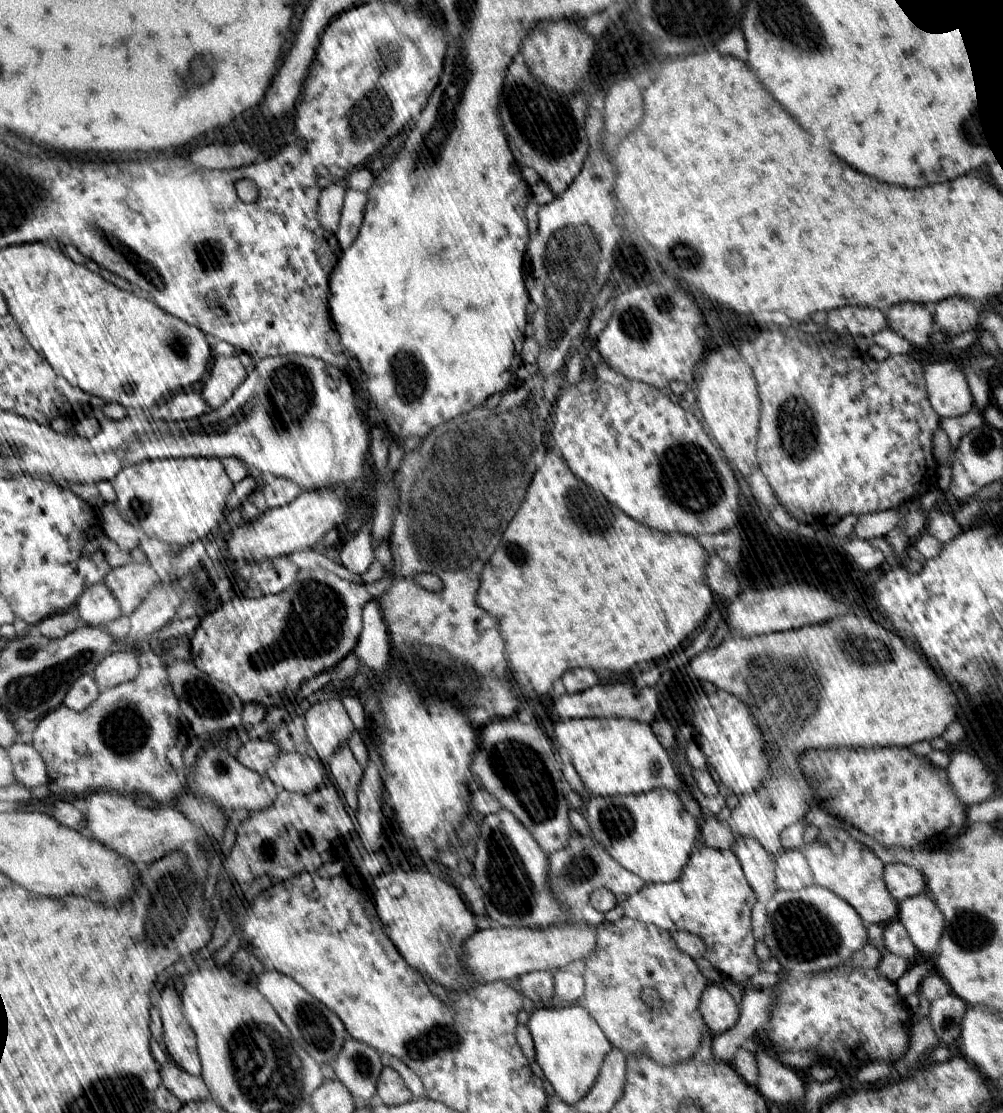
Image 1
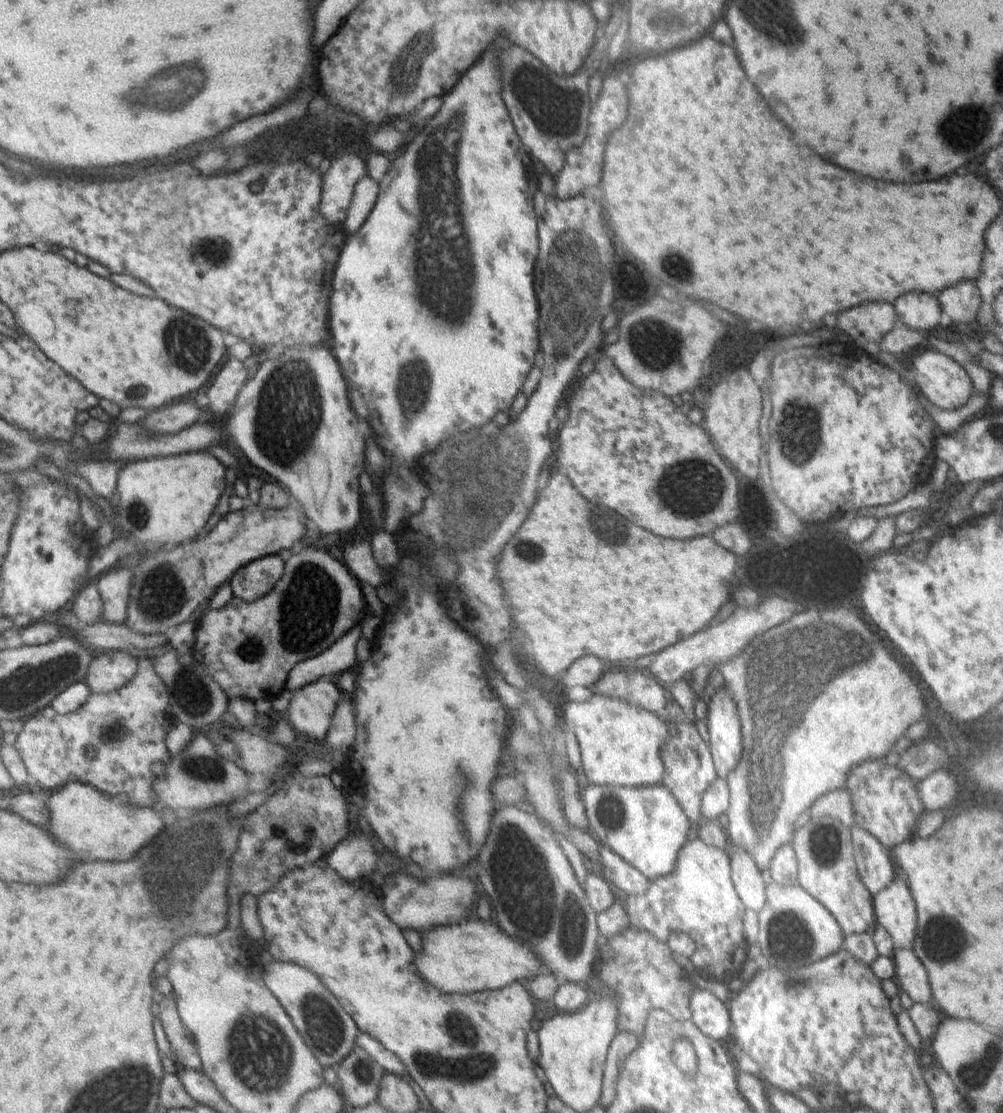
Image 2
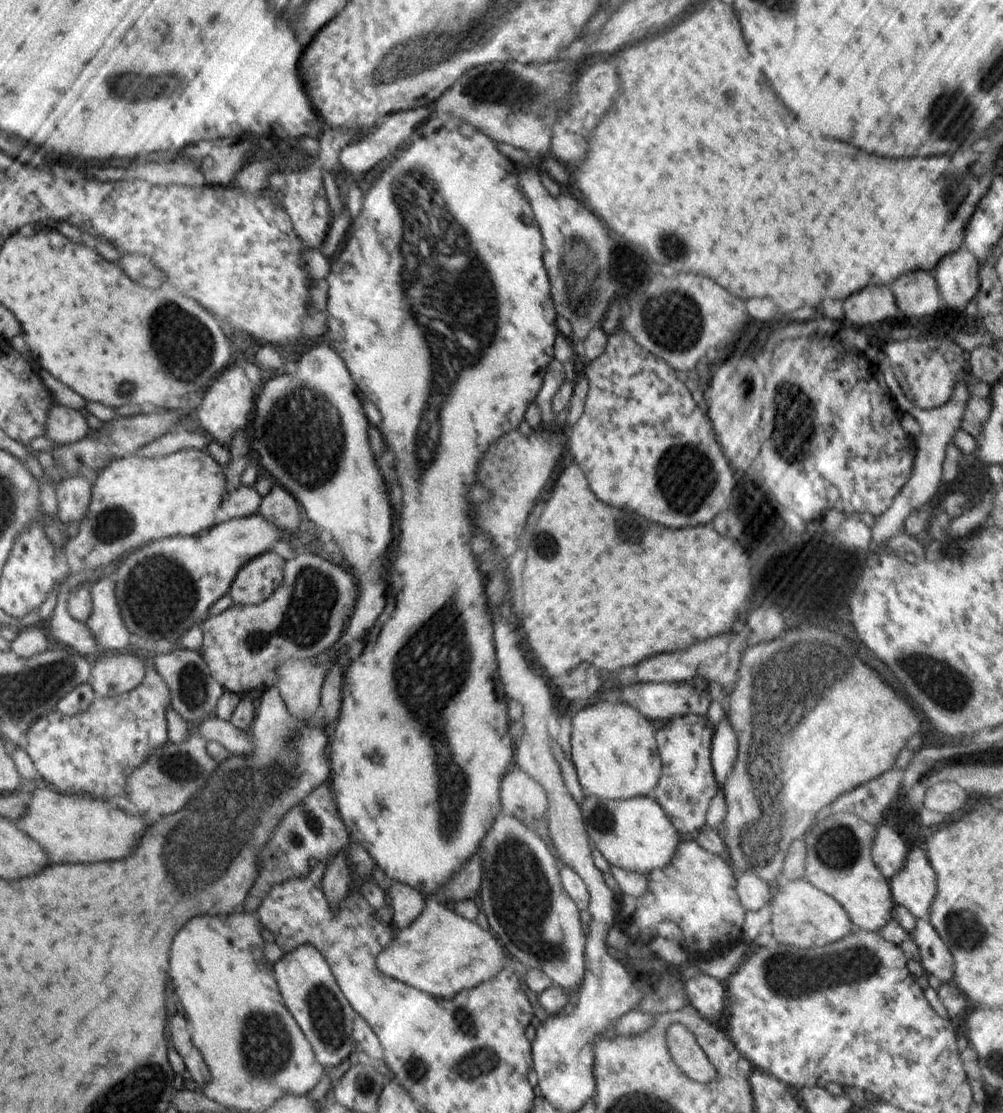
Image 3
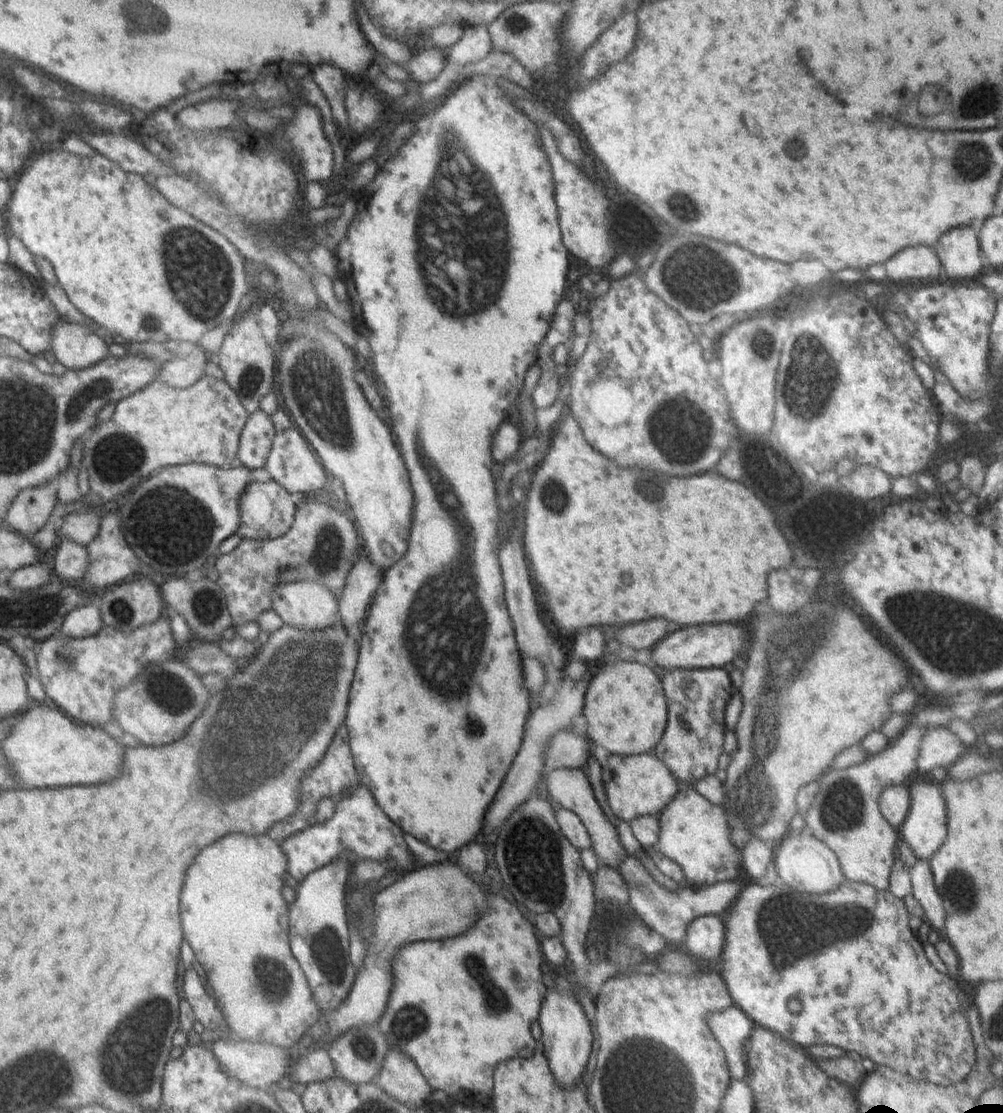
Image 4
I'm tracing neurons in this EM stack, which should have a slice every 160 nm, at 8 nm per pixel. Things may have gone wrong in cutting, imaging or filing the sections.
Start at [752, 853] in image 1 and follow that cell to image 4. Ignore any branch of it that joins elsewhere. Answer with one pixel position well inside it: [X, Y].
[756, 856]

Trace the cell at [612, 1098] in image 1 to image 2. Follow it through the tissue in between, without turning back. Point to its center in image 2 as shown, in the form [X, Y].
[624, 1044]

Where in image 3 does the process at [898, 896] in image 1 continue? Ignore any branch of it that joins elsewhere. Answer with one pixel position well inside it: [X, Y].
[891, 850]

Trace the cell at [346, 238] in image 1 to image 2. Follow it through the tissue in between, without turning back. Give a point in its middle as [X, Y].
[365, 196]

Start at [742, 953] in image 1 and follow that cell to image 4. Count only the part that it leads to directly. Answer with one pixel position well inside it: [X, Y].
[695, 833]

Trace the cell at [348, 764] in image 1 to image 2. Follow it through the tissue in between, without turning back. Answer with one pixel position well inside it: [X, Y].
[342, 735]

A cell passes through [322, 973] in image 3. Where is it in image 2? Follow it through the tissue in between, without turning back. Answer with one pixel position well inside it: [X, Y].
[329, 1032]

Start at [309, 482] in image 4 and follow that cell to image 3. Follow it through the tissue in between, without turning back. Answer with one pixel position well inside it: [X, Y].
[278, 505]

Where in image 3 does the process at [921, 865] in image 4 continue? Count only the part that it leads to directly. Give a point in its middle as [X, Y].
[937, 960]

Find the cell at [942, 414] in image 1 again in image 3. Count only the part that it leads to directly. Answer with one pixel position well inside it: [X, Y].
[926, 371]

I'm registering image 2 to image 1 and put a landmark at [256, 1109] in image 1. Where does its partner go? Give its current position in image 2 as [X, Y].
[256, 1102]

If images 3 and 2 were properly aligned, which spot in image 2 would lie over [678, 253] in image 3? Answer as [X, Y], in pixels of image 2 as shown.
[671, 274]

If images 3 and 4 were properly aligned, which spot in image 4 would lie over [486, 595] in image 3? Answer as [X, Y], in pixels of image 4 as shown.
[494, 547]

